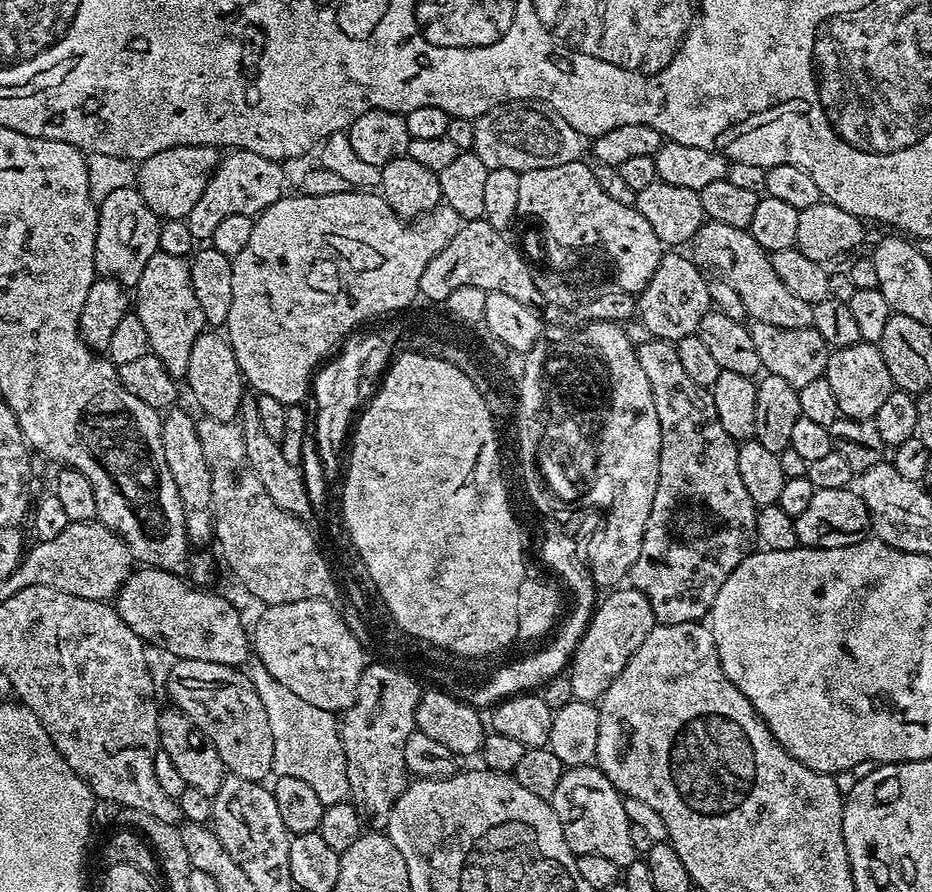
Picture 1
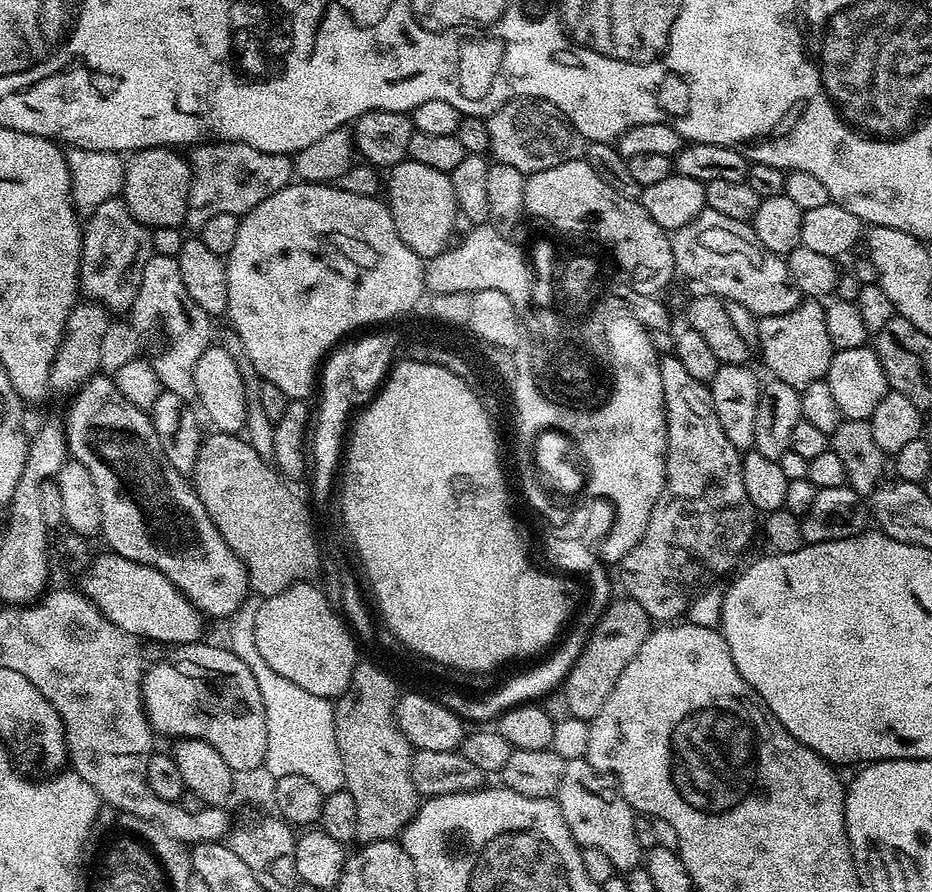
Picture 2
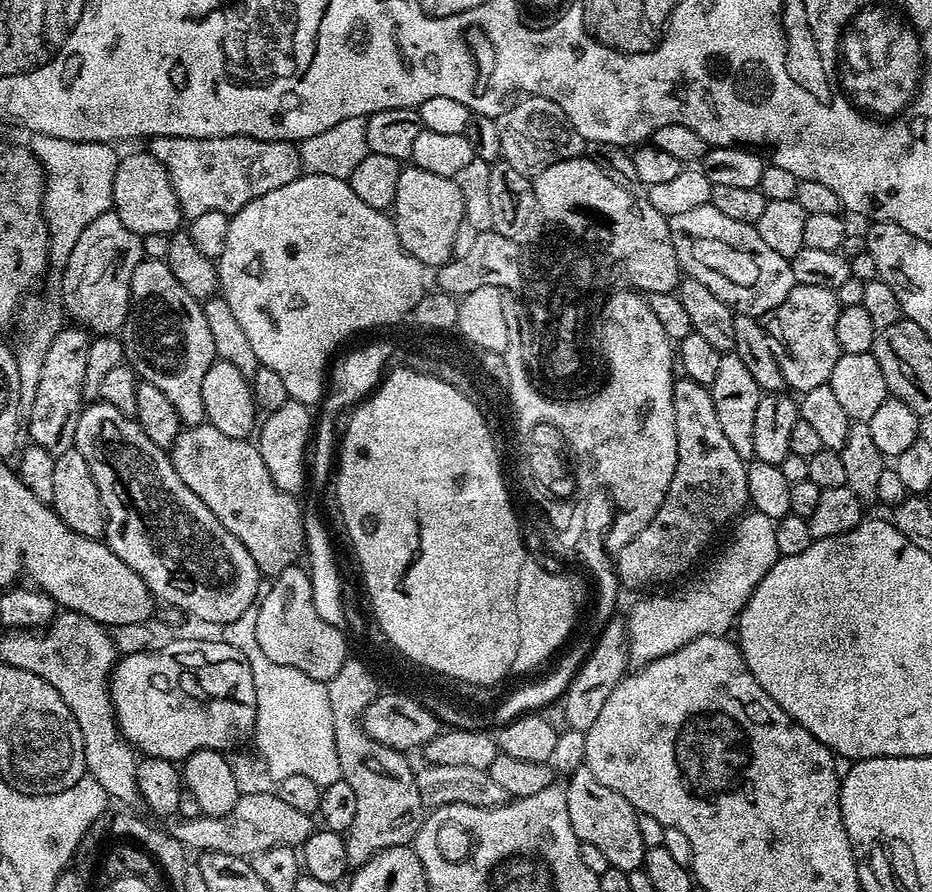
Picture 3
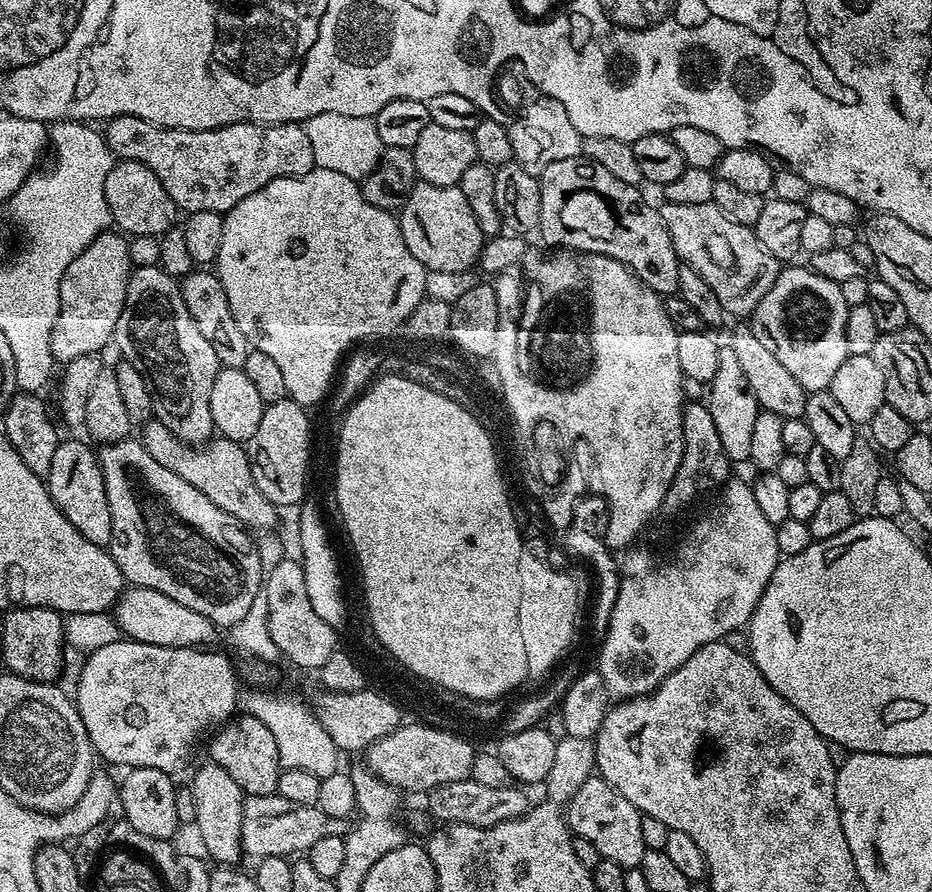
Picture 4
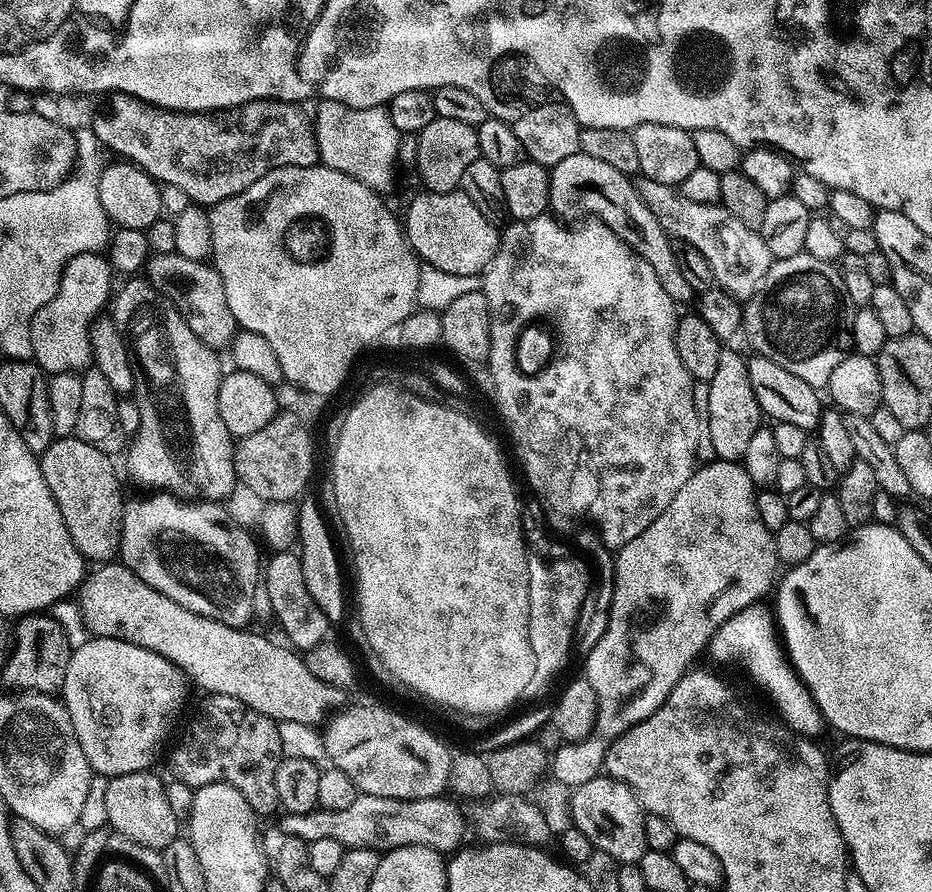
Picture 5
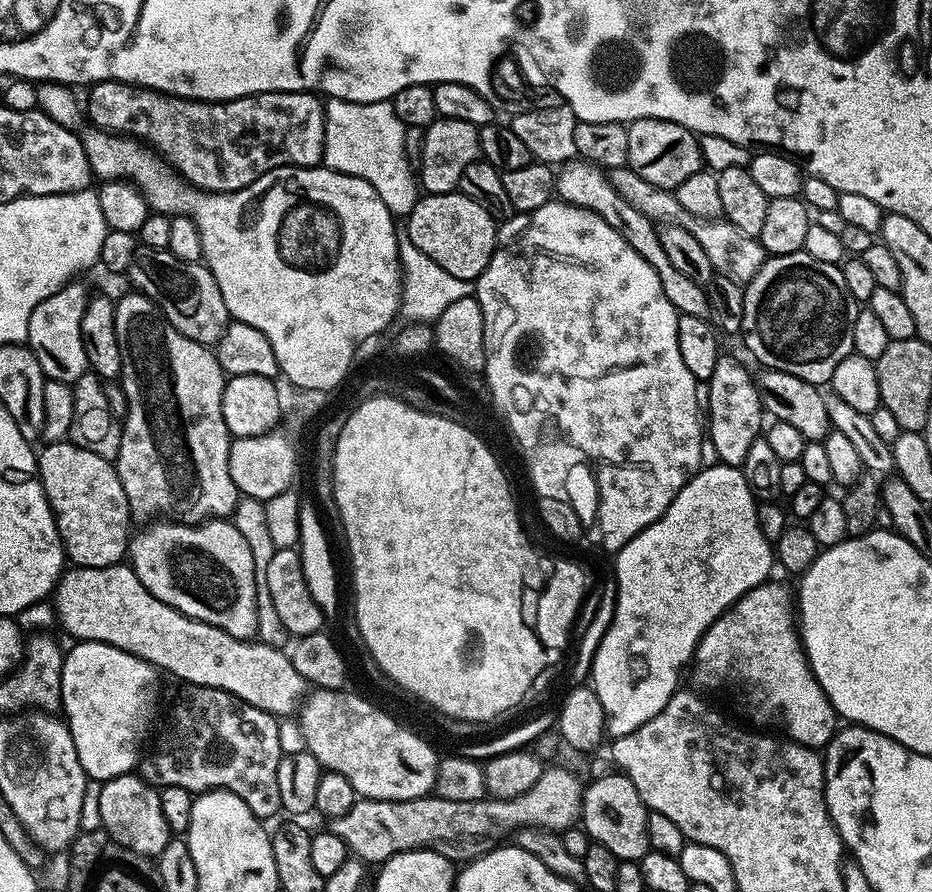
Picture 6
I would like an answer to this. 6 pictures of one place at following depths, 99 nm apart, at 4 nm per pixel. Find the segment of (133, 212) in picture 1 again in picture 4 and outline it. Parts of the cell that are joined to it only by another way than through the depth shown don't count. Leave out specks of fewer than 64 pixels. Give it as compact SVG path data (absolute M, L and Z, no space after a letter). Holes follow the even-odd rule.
M116 230L94 238L94 242L66 266L60 283L60 313L50 334L50 350L56 362L94 356L113 343L132 270L128 240Z

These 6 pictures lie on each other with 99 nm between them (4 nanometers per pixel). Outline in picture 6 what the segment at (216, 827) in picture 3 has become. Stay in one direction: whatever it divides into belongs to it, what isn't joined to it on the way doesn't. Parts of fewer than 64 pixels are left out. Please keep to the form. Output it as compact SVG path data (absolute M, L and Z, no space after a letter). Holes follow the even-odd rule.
M545 767L544 773L526 790L526 794L518 794L518 798L509 800L493 800L485 798L474 802L454 802L435 794L419 796L413 800L366 800L357 799L346 814L335 821L334 830L344 839L349 853L355 859L364 861L368 866L379 866L394 854L413 852L419 848L430 848L453 862L477 860L478 857L492 851L499 836L511 837L521 828L547 828L557 834L571 828L581 819L584 807L585 785L568 768Z

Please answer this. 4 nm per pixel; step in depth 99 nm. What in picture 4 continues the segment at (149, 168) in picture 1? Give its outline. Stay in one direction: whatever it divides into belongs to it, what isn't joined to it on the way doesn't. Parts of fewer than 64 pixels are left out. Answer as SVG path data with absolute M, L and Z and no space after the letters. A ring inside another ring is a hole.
M116 160L110 174L106 174L104 193L106 206L112 215L112 224L129 237L155 236L159 238L163 232L170 230L177 223L178 209L170 198L170 194L166 194L166 186L162 186L162 182L158 182L158 174L142 166L142 162Z

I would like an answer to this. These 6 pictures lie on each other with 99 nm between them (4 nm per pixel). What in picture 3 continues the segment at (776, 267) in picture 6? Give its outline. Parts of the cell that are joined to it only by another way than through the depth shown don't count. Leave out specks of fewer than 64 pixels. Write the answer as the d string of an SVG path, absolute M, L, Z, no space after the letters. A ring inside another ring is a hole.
M797 284L773 312L763 317L772 353L776 360L784 360L782 378L793 393L803 394L827 384L830 374L834 374L834 362L842 355L834 331L840 309L833 289Z

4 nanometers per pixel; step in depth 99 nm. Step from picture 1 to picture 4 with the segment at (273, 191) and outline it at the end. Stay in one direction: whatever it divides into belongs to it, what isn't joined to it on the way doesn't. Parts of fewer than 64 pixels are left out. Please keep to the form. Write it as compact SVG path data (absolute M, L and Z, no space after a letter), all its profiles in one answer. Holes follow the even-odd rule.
M116 116L103 125L102 135L116 160L142 162L142 166L154 170L154 174L158 174L158 182L162 182L162 186L166 186L166 194L170 194L170 198L175 202L177 209L184 214L201 212L202 210L210 210L211 212L219 212L221 214L229 212L234 206L238 206L238 202L242 202L242 198L250 198L250 194L262 190L262 186L274 182L274 178L290 178L291 176L310 174L313 168L316 167L316 163L314 162L314 150L310 150L310 138L306 138L306 130L300 124L247 123L227 124L221 128L215 128L214 130L178 130L177 128L163 128L157 124L151 124L137 116Z

